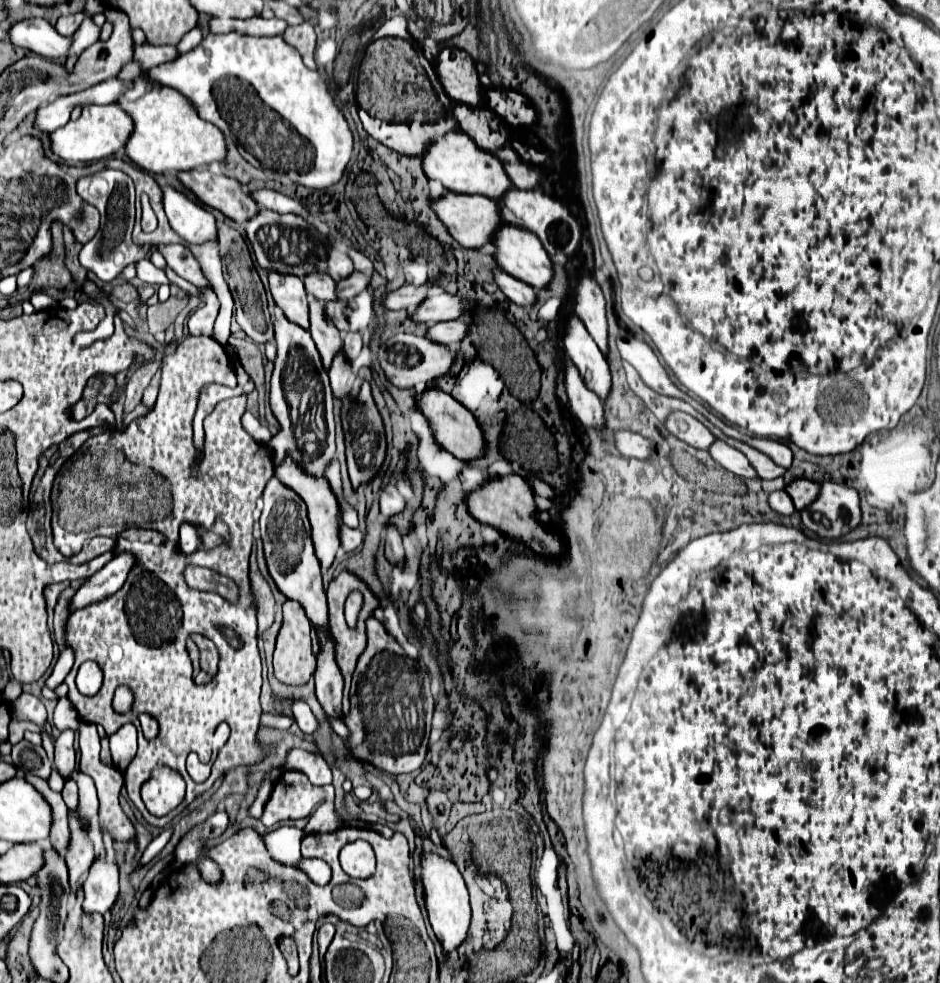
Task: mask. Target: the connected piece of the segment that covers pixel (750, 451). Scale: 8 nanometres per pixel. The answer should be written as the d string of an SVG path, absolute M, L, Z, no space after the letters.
M719 435L719 439L725 441L727 445L735 447L735 449L739 449L739 451L749 459L749 463L753 465L757 477L761 477L761 479L775 479L775 477L781 477L781 475L785 473L783 467L771 463L771 459L767 459L761 451L757 451L757 449L753 449L753 447L741 443L741 441L737 441L737 439L731 439L731 437L727 437L727 435Z

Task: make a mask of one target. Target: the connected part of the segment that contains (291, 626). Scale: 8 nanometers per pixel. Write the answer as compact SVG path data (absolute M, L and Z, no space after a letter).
M286 600L273 654L275 677L281 683L301 686L313 675L313 653L305 610L298 601Z

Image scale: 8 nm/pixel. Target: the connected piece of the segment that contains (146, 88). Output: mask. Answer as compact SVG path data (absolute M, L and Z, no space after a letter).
M141 75L115 103L133 117L133 131L125 143L125 153L141 169L149 173L189 171L225 159L227 149L223 133L213 123L199 119L191 103L175 89L159 87L159 83L147 81L147 77Z

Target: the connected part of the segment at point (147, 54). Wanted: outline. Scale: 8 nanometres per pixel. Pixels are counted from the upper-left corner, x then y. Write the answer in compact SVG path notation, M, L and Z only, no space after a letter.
M145 41L143 45L135 45L133 49L133 61L139 63L141 71L153 69L175 57L177 57L177 49L173 45L151 45Z

